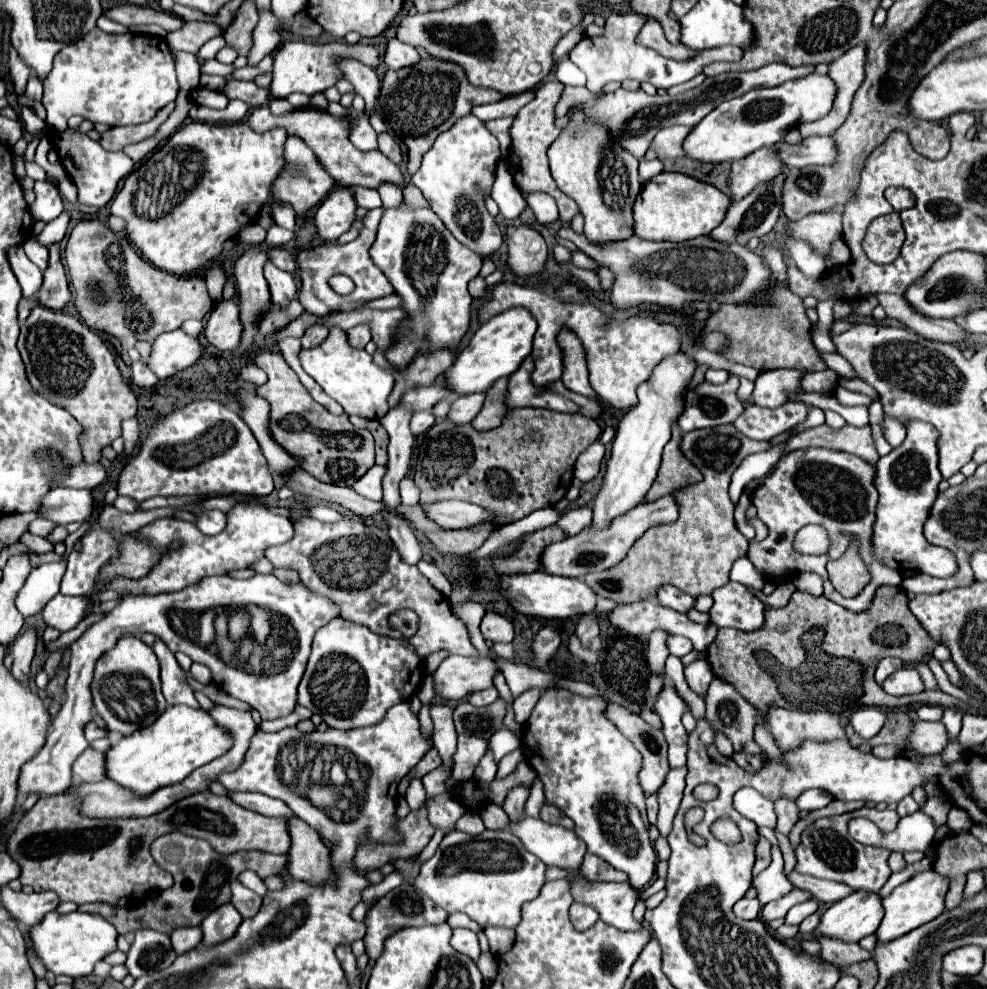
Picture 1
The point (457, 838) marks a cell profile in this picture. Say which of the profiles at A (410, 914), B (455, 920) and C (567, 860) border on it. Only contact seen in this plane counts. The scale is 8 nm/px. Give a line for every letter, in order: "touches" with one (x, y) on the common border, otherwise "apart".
A: touches (429, 898)
B: touches (468, 917)
C: touches (526, 848)

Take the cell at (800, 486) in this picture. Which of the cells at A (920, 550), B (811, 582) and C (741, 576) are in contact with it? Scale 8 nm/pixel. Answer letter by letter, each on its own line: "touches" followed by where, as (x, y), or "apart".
A: touches (874, 524)
B: touches (814, 573)
C: touches (755, 568)

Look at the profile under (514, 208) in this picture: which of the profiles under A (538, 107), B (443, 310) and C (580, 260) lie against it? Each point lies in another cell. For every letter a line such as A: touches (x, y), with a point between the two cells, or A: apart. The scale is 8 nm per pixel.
A: touches (511, 175)
B: apart
C: apart

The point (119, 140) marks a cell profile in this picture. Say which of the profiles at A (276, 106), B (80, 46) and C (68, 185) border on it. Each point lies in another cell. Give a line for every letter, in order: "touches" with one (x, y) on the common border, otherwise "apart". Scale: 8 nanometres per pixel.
A: apart
B: touches (144, 122)
C: apart

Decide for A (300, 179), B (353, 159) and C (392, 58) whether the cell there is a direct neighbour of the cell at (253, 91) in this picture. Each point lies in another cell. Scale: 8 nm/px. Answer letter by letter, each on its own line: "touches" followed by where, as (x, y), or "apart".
A: apart
B: touches (259, 105)
C: apart

